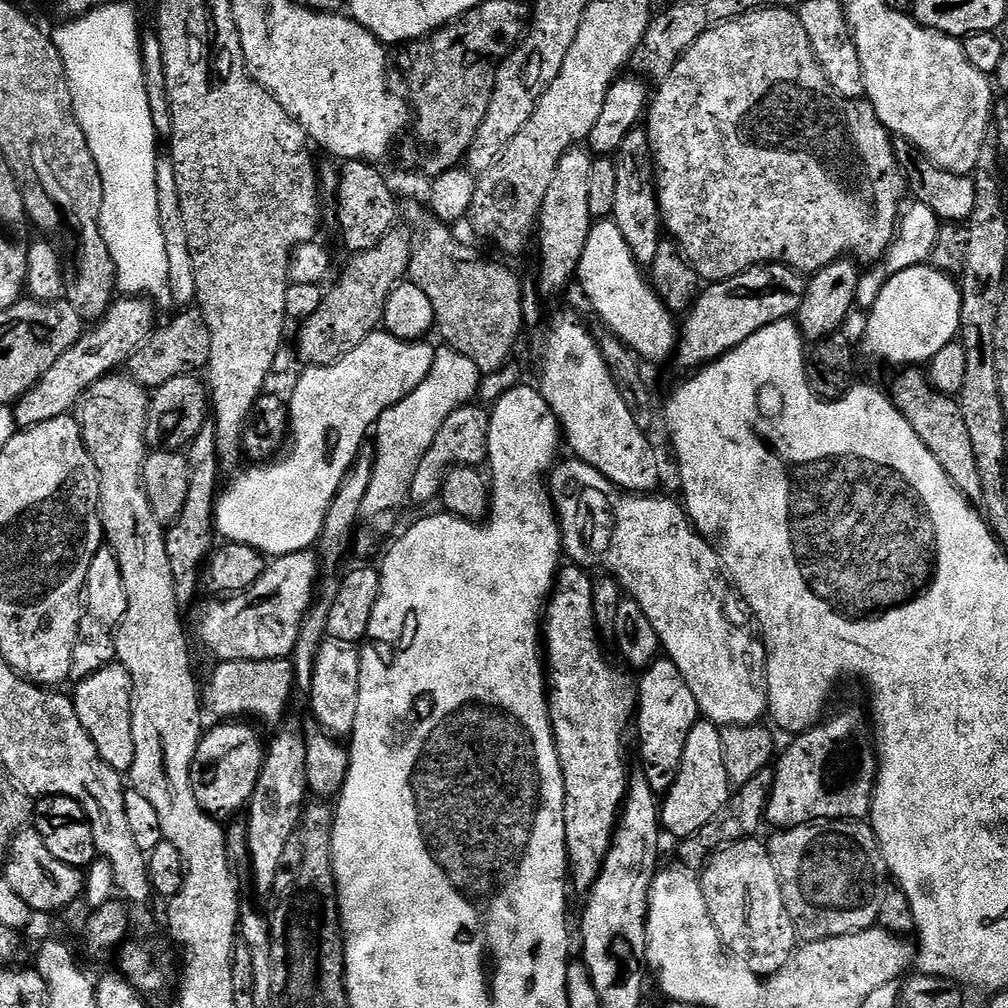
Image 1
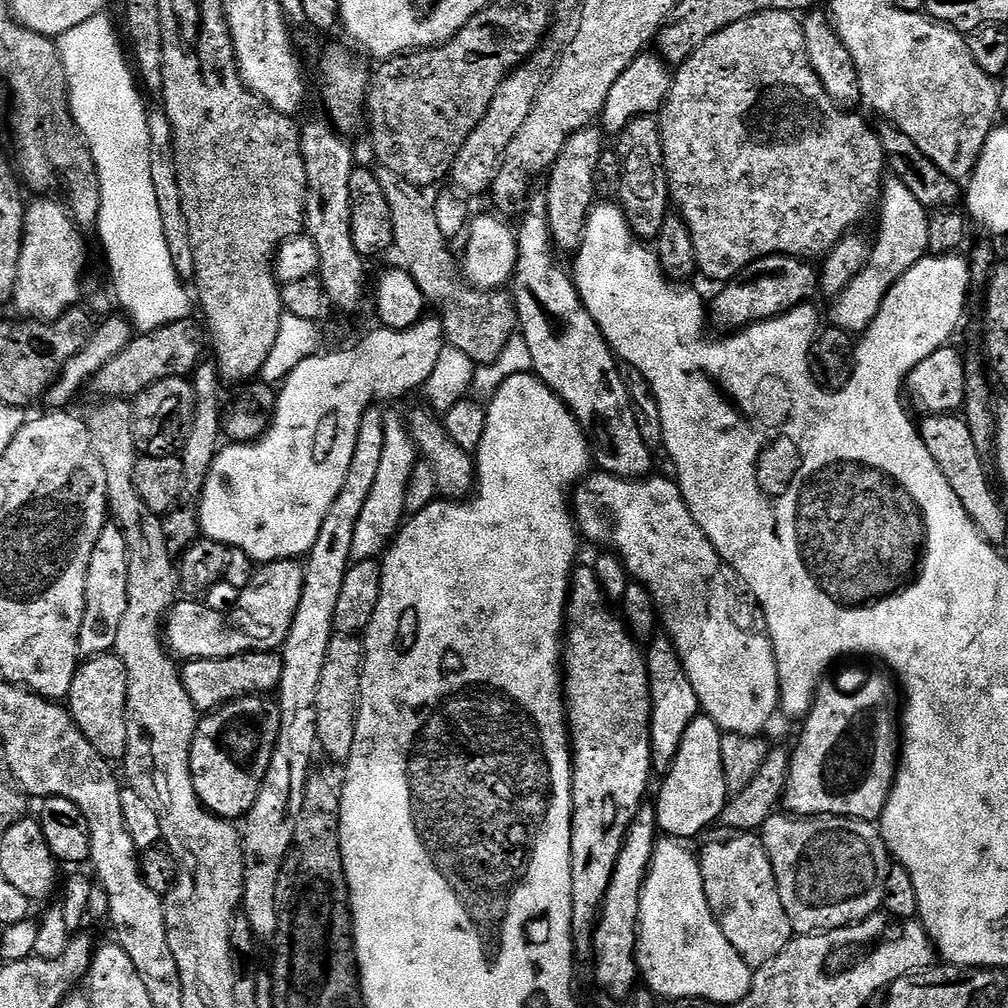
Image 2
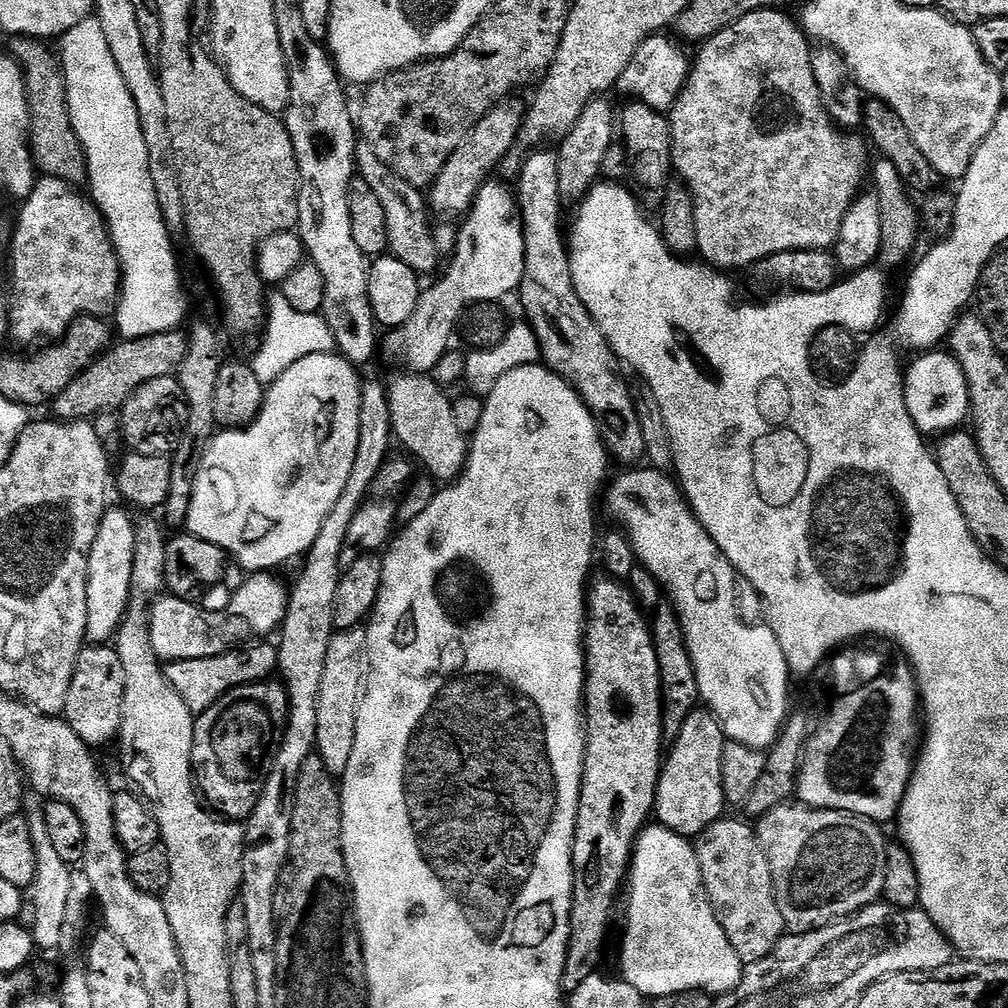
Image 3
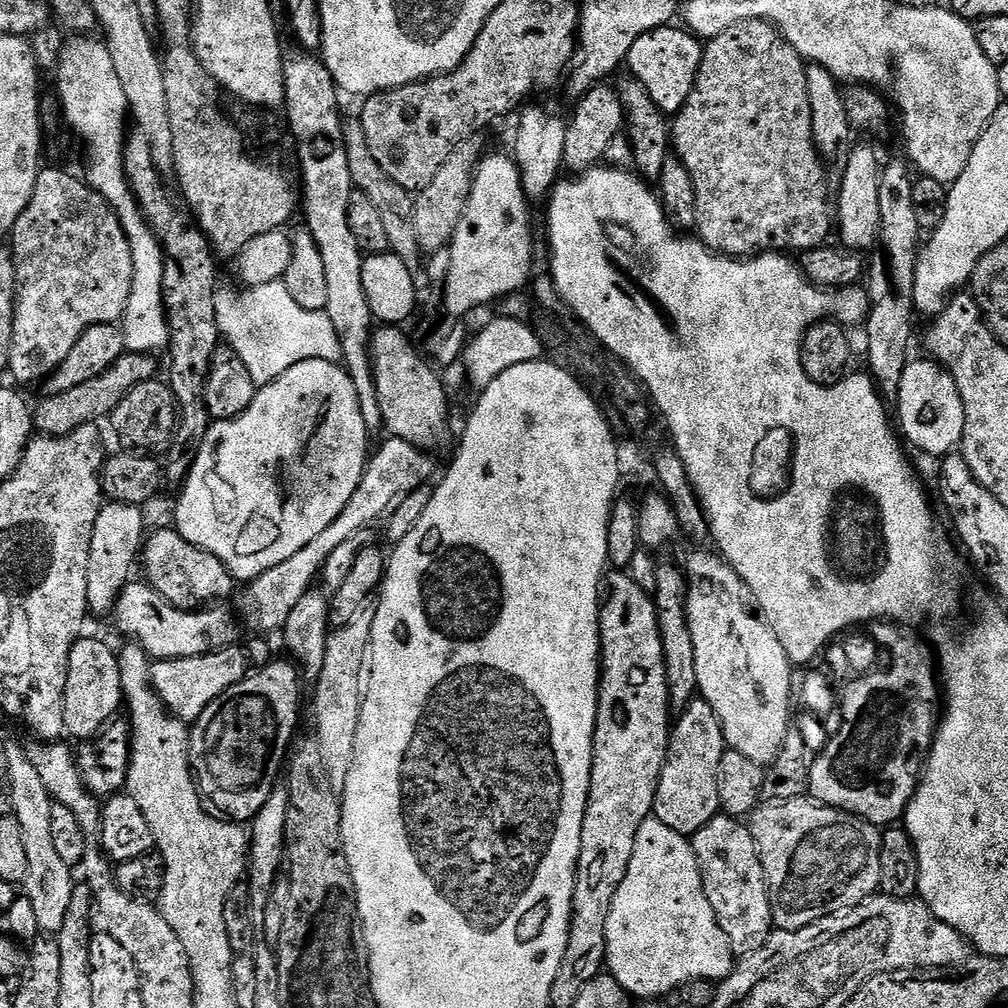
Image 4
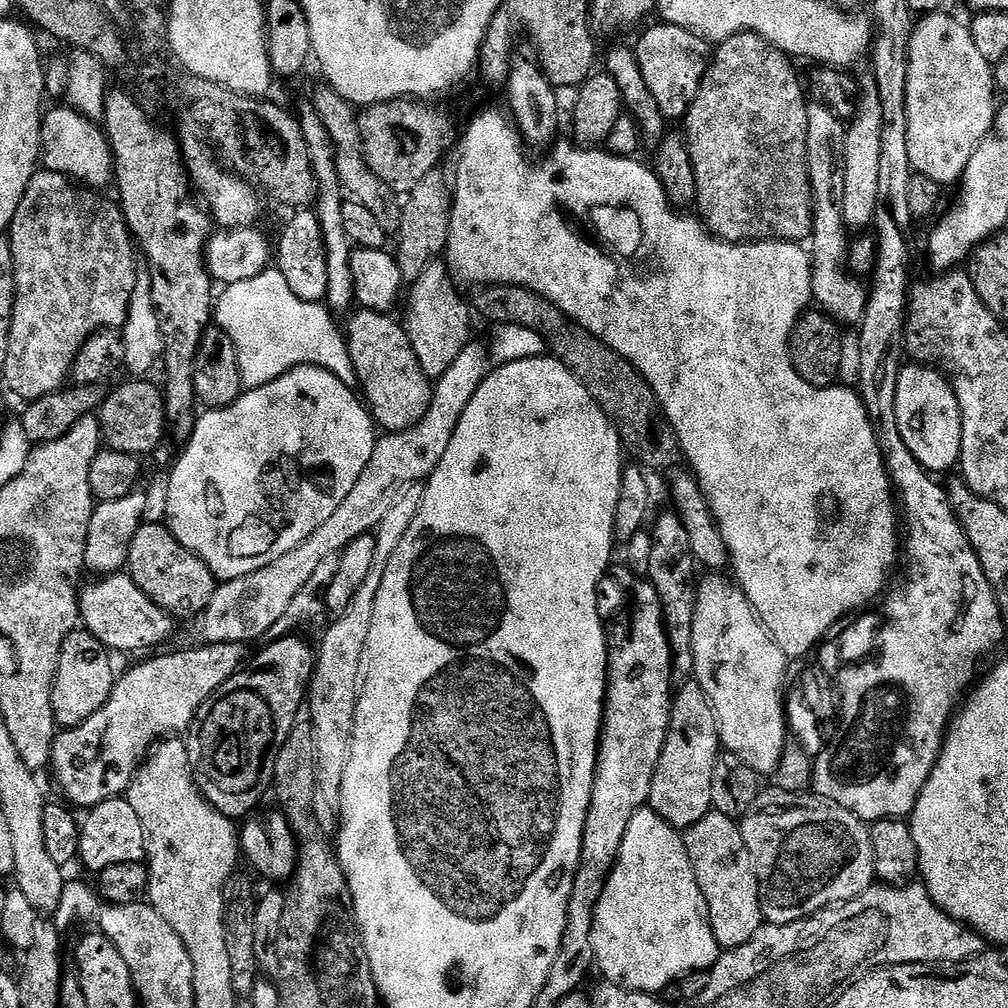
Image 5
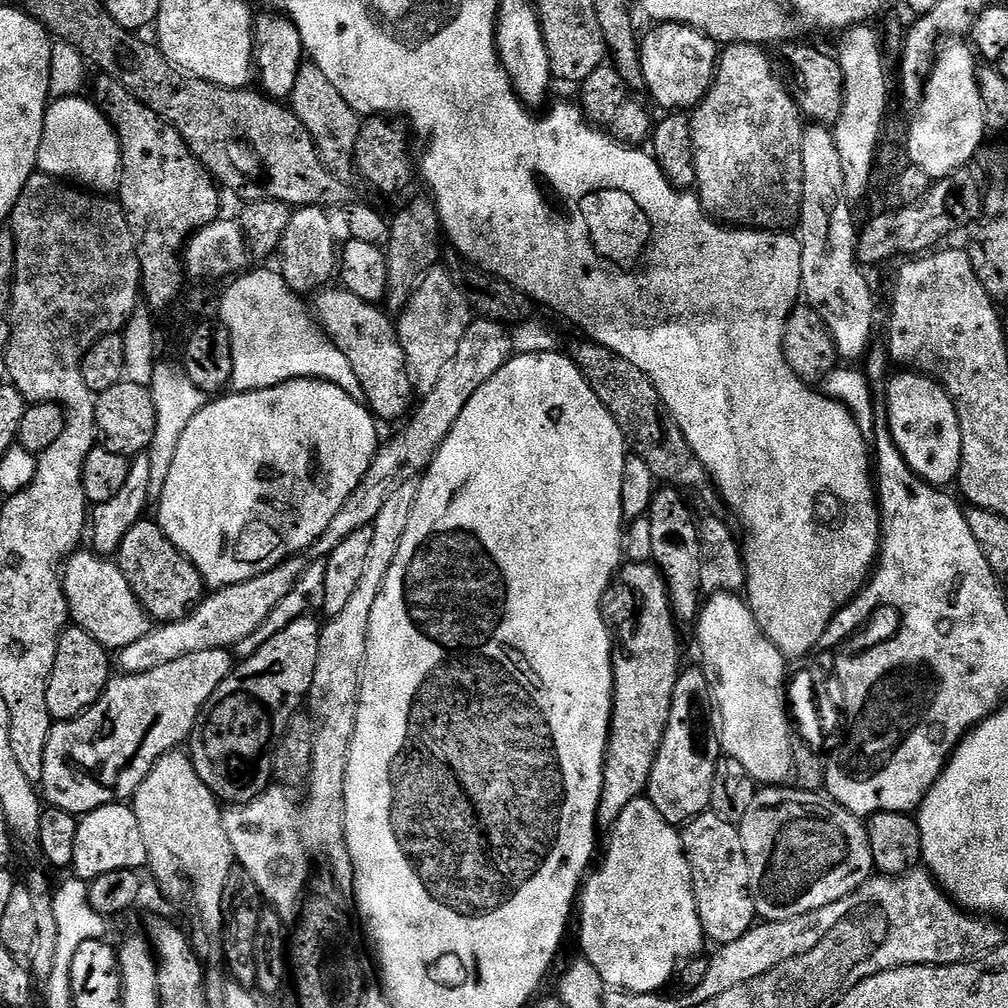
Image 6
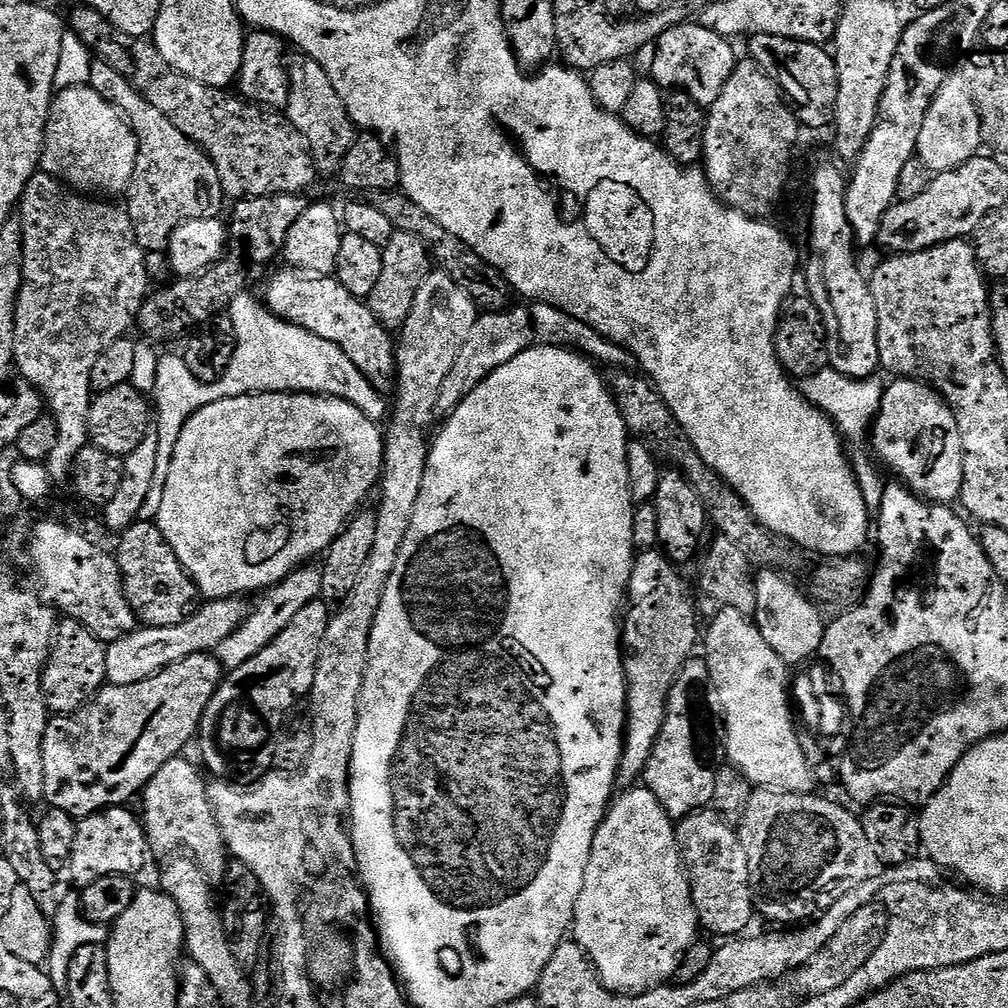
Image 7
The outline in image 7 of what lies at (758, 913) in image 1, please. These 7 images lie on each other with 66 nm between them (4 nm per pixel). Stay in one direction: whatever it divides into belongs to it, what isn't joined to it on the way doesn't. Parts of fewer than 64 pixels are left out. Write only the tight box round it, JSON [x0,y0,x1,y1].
[676,812,754,938]

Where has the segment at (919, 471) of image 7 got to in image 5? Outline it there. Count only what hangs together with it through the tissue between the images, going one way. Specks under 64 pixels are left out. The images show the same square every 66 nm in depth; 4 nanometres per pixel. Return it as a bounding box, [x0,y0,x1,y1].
[898,362,962,474]

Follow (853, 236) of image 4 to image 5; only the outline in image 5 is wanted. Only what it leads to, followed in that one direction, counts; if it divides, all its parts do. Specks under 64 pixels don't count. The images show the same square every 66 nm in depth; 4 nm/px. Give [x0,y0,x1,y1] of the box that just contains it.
[842,79,882,230]

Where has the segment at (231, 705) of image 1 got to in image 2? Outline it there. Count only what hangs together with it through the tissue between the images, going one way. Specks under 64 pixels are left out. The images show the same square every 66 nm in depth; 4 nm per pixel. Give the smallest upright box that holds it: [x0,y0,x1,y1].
[182,651,282,714]

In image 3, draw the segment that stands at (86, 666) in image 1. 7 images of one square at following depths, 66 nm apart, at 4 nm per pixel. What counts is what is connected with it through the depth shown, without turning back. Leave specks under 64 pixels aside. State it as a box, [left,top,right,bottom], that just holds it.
[85,507,136,646]

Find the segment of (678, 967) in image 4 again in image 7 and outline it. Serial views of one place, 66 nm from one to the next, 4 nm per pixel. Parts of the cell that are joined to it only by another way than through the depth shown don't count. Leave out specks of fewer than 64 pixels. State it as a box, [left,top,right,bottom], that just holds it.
[570,786,700,996]

